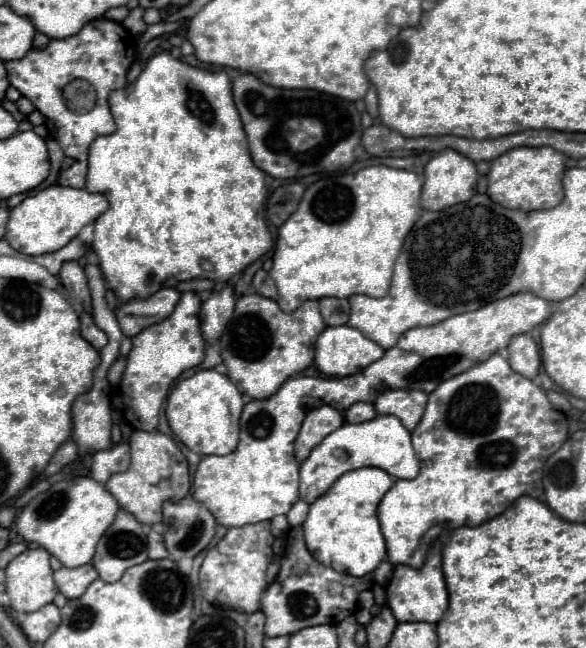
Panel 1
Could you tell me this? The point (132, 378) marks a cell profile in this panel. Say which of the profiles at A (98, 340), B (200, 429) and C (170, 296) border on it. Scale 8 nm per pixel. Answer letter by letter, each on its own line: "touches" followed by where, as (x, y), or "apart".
A: apart
B: touches (167, 396)
C: touches (160, 321)

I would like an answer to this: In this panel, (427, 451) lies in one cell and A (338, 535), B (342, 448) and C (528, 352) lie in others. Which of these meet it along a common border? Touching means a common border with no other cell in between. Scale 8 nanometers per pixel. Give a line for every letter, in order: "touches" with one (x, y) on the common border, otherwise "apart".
A: touches (379, 520)
B: touches (417, 457)
C: touches (516, 371)

